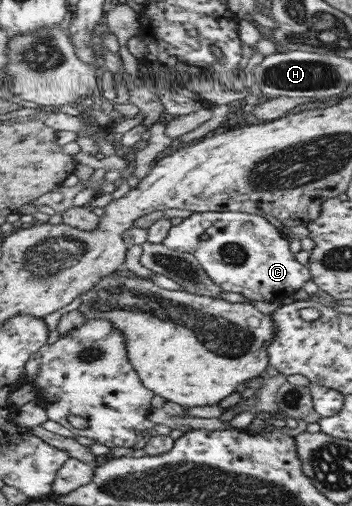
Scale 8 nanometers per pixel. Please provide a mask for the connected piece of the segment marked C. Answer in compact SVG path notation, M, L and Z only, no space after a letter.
M196 212L189 215L186 219L183 219L178 225L173 225L173 228L169 231L167 238L164 242L169 248L174 251L191 253L197 257L197 260L201 263L203 269L205 269L209 276L214 280L215 284L218 284L223 290L229 292L237 292L250 300L258 300L263 302L284 302L286 299L291 298L296 294L300 288L305 286L307 280L312 280L312 272L308 265L303 265L297 262L295 255L291 252L291 246L289 246L289 239L285 234L281 232L281 229L277 229L267 218L259 215L252 215L244 212Z

